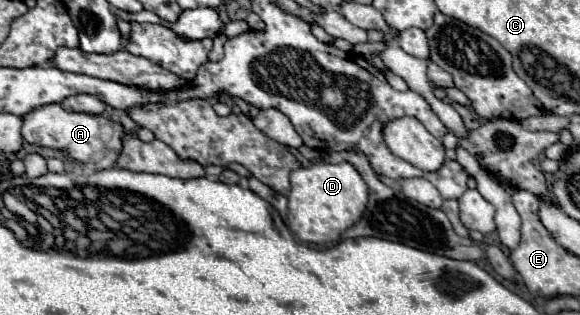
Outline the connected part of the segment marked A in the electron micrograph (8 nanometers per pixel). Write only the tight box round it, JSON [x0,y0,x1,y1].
[21,104,125,170]

